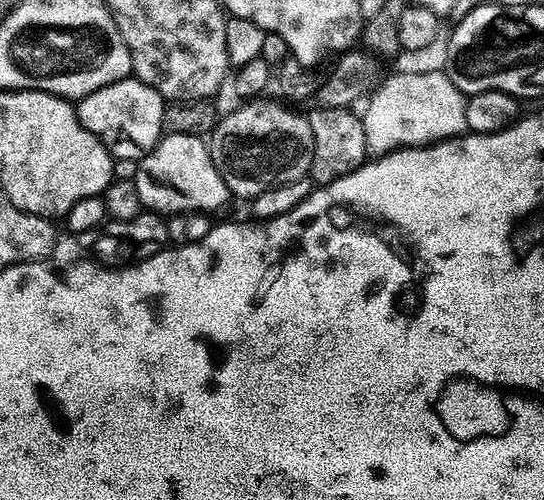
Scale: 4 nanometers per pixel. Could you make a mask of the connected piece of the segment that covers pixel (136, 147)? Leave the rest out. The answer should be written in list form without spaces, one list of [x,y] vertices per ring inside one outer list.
[[[130,75],[107,87],[99,87],[99,91],[91,91],[91,95],[76,102],[75,108],[83,125],[108,147],[114,158],[138,162],[157,146],[163,136],[166,104],[159,91]]]

